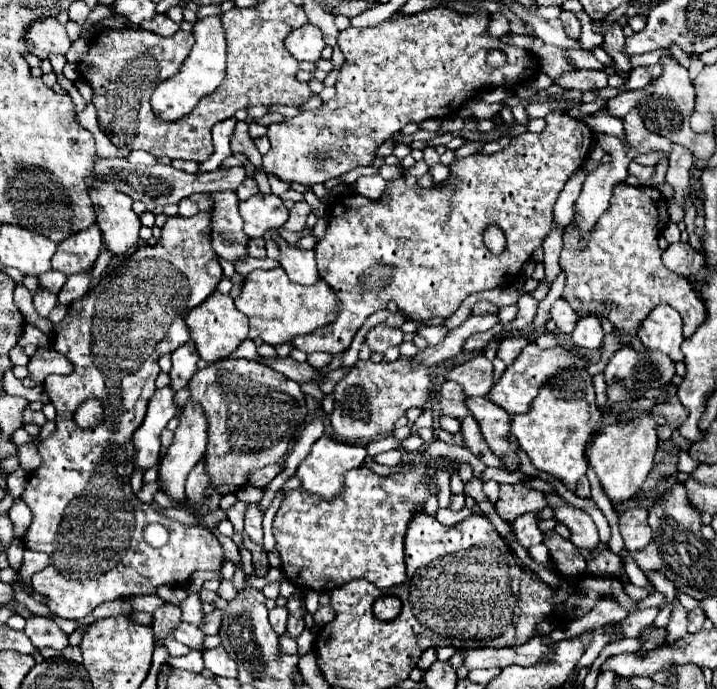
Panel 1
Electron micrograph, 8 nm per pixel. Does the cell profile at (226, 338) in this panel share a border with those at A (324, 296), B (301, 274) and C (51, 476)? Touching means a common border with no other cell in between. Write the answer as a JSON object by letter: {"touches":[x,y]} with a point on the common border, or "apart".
{"A":{"touches":[244,314]},"B":"apart","C":{"touches":[192,309]}}

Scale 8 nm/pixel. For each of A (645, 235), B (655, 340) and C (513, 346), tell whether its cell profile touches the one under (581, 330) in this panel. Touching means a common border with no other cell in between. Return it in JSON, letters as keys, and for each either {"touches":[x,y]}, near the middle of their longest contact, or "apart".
{"A":{"touches":[588,316]},"B":"apart","C":"apart"}

